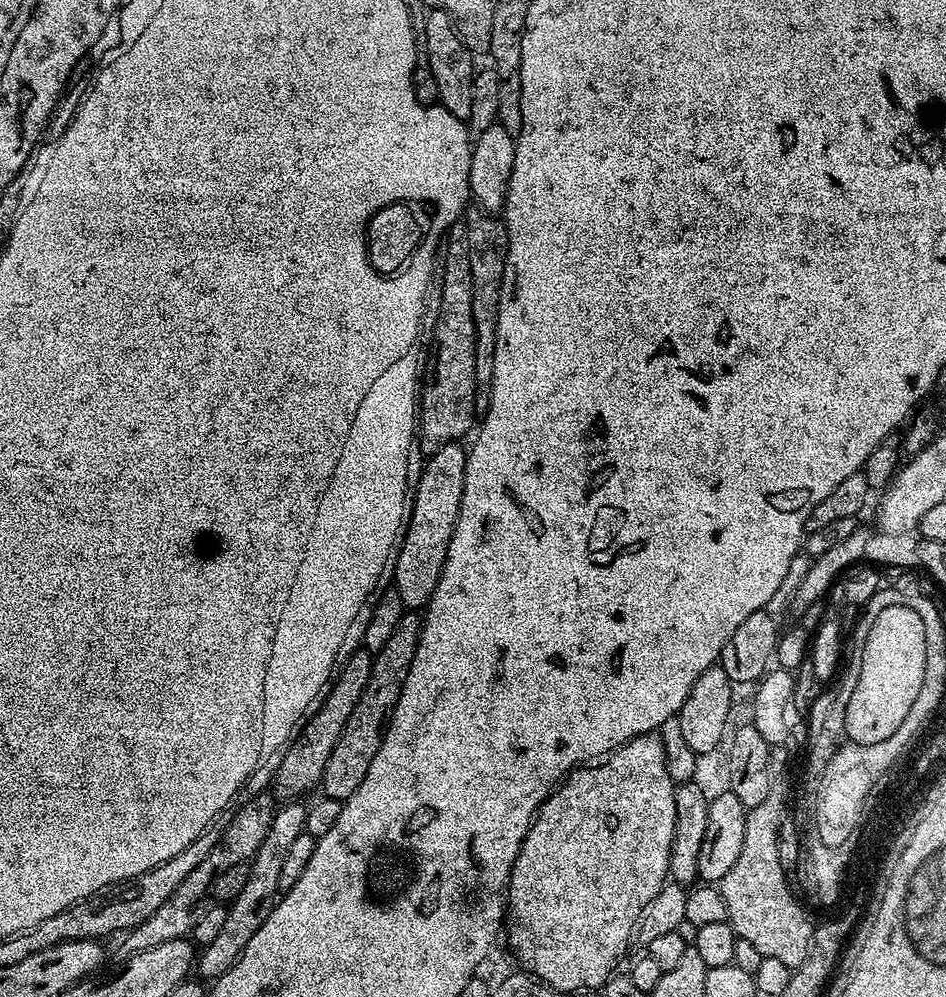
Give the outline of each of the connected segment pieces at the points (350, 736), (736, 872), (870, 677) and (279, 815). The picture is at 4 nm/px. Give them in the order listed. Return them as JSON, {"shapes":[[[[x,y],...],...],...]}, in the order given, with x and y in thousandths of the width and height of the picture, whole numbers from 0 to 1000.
{"shapes":[[[[440,612],[428,613],[421,628],[416,628],[416,636],[412,636],[408,648],[395,655],[391,684],[387,684],[383,700],[378,700],[378,708],[374,708],[374,716],[370,716],[370,724],[366,724],[353,752],[349,752],[345,772],[338,781],[338,790],[346,801],[363,804],[370,800],[370,796],[374,796],[374,792],[378,792],[378,788],[383,788],[383,780],[387,780],[387,772],[391,772],[391,764],[395,764],[395,756],[400,756],[406,733],[410,731],[412,720],[421,708],[433,664],[438,664],[445,629],[445,615]]],[[[814,792],[809,802],[791,811],[789,841],[776,869],[759,885],[763,905],[767,905],[768,924],[779,940],[789,942],[810,961],[822,961],[840,973],[856,953],[860,932],[848,908],[841,904],[829,867],[825,864],[825,825],[831,805],[826,793]]],[[[960,609],[932,615],[932,621],[926,622],[924,640],[918,646],[913,674],[909,674],[909,690],[905,690],[901,710],[896,710],[896,734],[901,734],[905,742],[923,744],[943,734],[943,730],[956,722],[956,714],[960,714],[968,690],[973,690],[973,674],[977,674],[975,622]]],[[[300,804],[291,811],[284,836],[273,850],[271,859],[264,864],[260,889],[256,889],[256,897],[252,897],[252,901],[240,908],[241,916],[235,933],[227,939],[226,945],[215,948],[210,956],[209,975],[211,971],[210,978],[217,984],[228,984],[232,979],[239,977],[239,973],[243,973],[243,969],[247,969],[247,965],[252,965],[252,961],[258,956],[260,945],[264,945],[264,941],[273,937],[273,929],[281,925],[281,921],[292,910],[294,896],[297,894],[296,882],[298,869],[302,866],[302,856],[307,854],[311,841],[315,841],[315,837],[322,835],[321,825],[325,815],[325,809],[317,804]]]]}

